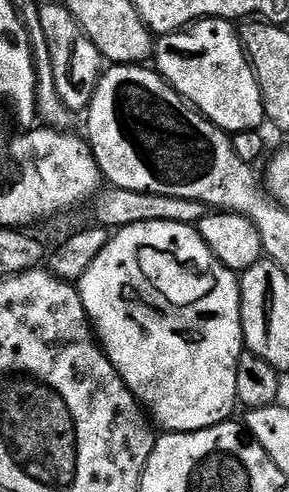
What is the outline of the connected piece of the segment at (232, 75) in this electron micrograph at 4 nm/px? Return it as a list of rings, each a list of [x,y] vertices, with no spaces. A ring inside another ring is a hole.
[[[209,18],[207,20],[197,20],[195,24],[178,32],[170,32],[161,35],[154,44],[154,63],[155,71],[159,72],[163,76],[164,81],[177,92],[179,96],[183,96],[189,104],[192,105],[193,109],[206,117],[211,124],[217,124],[217,126],[223,130],[223,132],[229,134],[235,134],[238,132],[254,132],[265,123],[266,117],[264,115],[264,103],[262,102],[262,94],[260,93],[260,87],[256,81],[256,75],[252,69],[252,63],[248,60],[248,53],[244,51],[244,47],[240,44],[240,38],[238,35],[238,28],[235,23],[227,20],[217,20],[215,18]]]

